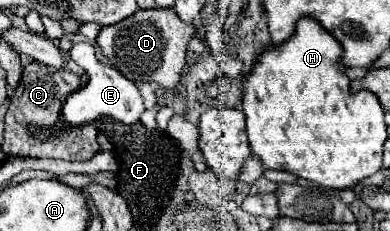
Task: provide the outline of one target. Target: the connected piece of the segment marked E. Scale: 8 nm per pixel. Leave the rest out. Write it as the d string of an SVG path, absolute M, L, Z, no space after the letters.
M75 43L73 49L69 51L69 55L77 65L81 65L87 71L89 83L83 89L79 89L75 95L69 95L69 99L65 101L63 111L61 111L61 121L65 127L77 127L83 123L93 123L97 117L113 117L115 121L119 121L123 125L133 125L139 121L145 107L143 107L143 97L141 97L135 83L125 79L111 65L101 63L95 57L95 49L91 43Z

